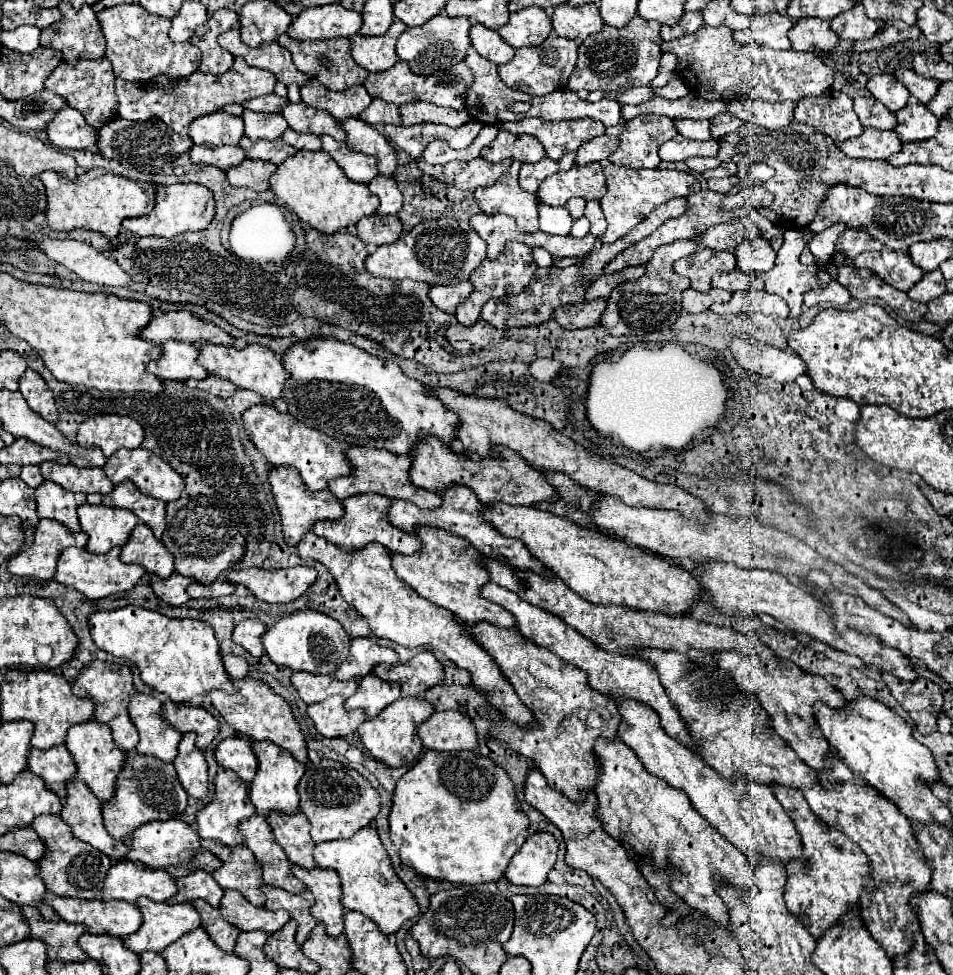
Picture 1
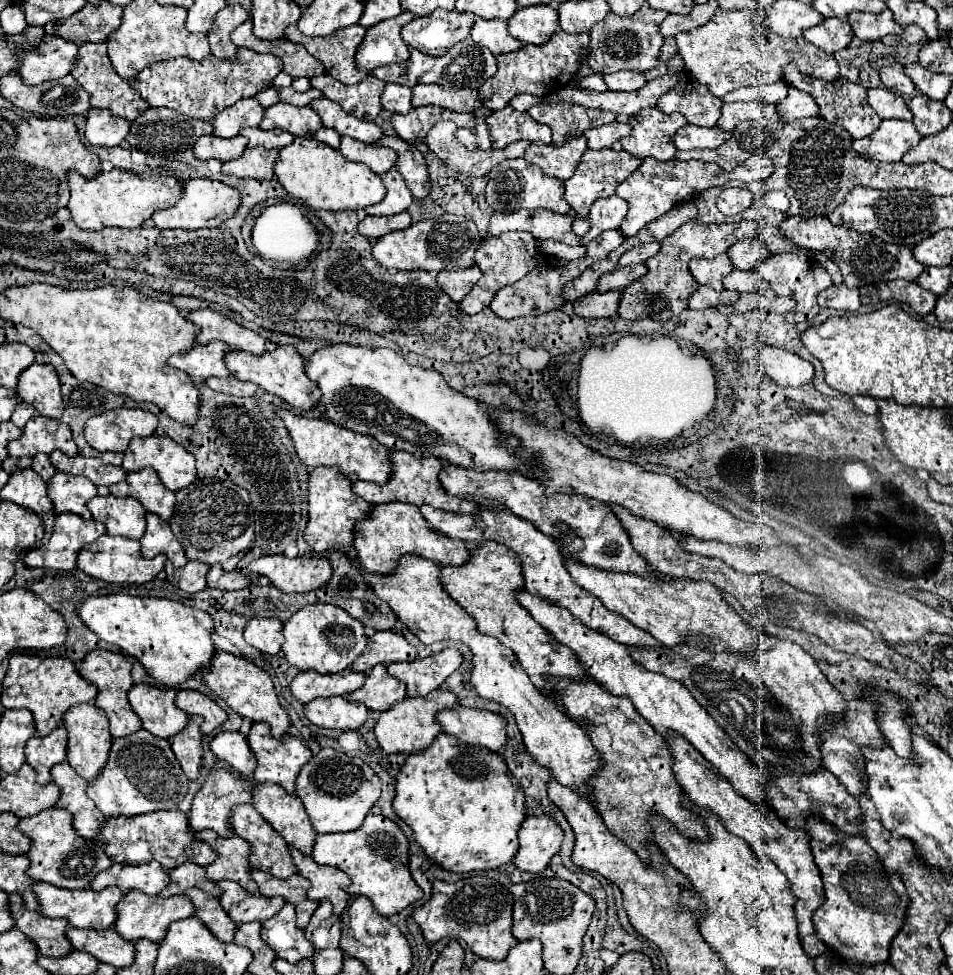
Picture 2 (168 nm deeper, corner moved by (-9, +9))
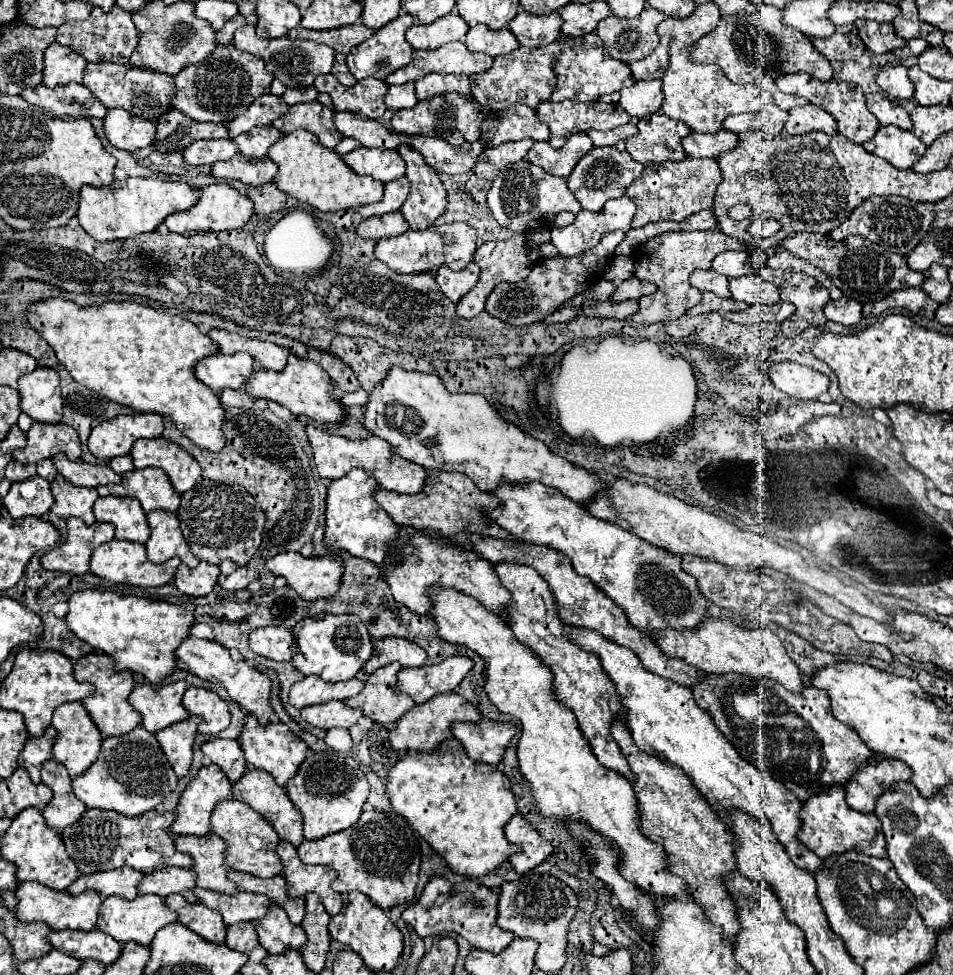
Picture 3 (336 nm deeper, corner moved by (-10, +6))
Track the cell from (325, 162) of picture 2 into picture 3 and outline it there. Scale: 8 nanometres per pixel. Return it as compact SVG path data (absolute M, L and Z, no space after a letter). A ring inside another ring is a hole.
M296 131L296 133L284 135L280 141L276 141L268 149L268 157L278 165L274 183L290 197L302 203L308 203L320 211L358 209L360 205L380 201L384 191L382 181L368 175L356 175L336 151L320 145L316 135L308 131Z

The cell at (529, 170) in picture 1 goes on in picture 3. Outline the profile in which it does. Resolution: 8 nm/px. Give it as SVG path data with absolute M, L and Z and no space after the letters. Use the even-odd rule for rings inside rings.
M574 133L560 149L554 149L550 143L536 143L526 157L530 163L546 169L550 175L568 177L576 167L576 161L580 161L580 157L592 147L594 145L588 133Z

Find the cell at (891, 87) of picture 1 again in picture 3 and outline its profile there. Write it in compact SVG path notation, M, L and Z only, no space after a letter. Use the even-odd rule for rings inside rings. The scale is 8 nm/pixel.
M886 67L876 75L878 87L892 99L910 99L914 95L914 83L908 79L906 67Z

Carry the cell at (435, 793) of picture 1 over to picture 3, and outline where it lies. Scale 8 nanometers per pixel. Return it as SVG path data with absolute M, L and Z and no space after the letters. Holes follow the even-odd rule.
M448 739L440 745L436 753L412 751L402 757L386 777L386 793L392 809L402 815L420 837L424 837L430 847L442 855L448 867L458 875L480 877L494 871L502 861L506 861L514 849L504 837L504 825L518 813L514 793L508 787L508 779L502 771L492 765L472 761L458 739Z

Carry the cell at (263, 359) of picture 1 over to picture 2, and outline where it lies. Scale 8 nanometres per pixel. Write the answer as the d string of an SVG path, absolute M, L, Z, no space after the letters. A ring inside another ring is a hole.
M289 344L277 346L275 350L267 350L265 354L259 354L259 356L247 354L243 350L231 350L231 352L227 352L225 364L237 380L253 382L259 388L283 398L287 404L291 404L295 408L301 408L301 410L311 408L311 392L309 390L313 388L313 382L307 378L305 368L303 368L303 358L297 354L297 350L293 346L289 346Z

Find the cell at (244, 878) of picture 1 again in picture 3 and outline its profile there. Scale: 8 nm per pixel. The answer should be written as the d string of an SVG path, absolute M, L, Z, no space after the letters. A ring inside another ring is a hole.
M176 835L174 845L192 857L198 887L228 895L238 893L236 885L226 877L228 865L224 863L224 841L218 835Z

